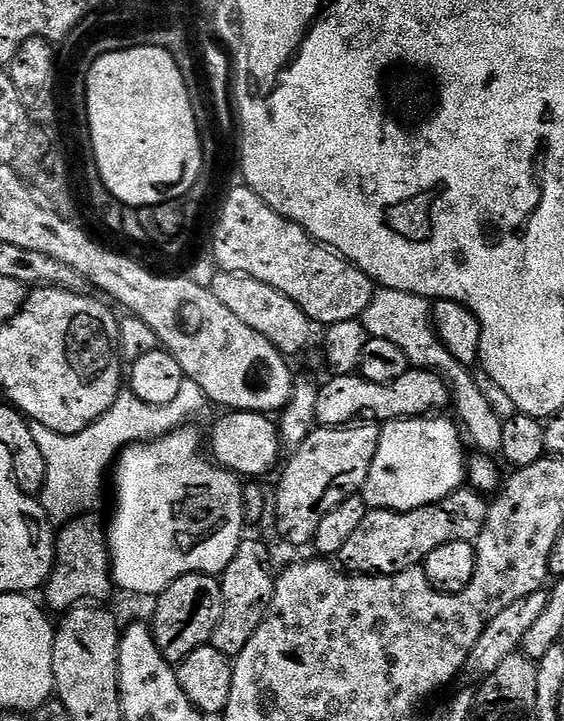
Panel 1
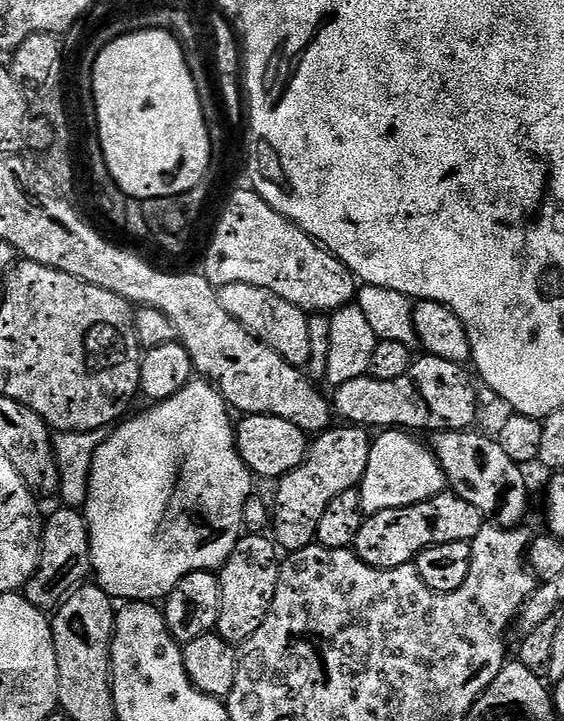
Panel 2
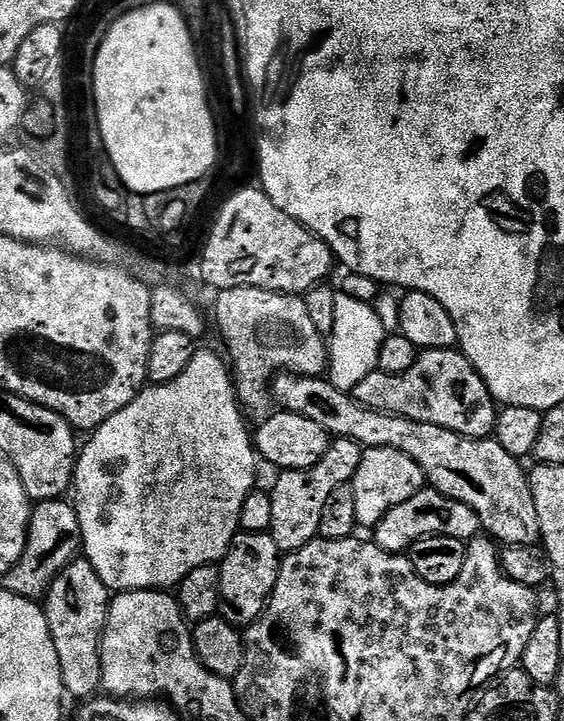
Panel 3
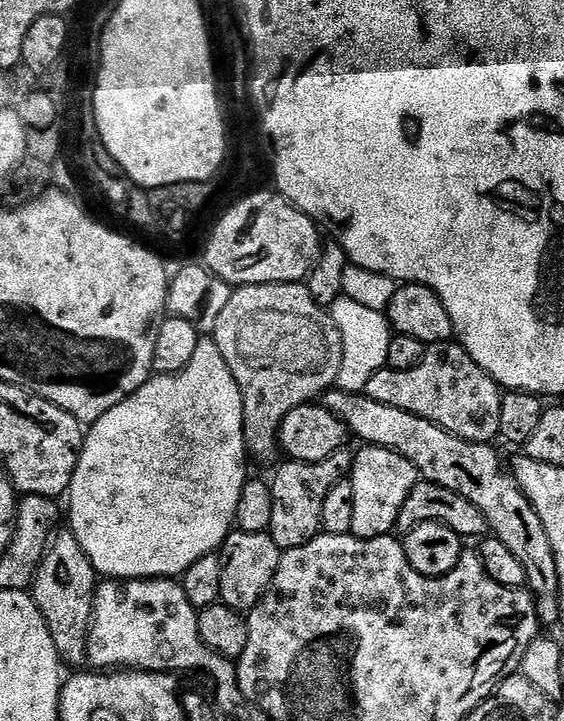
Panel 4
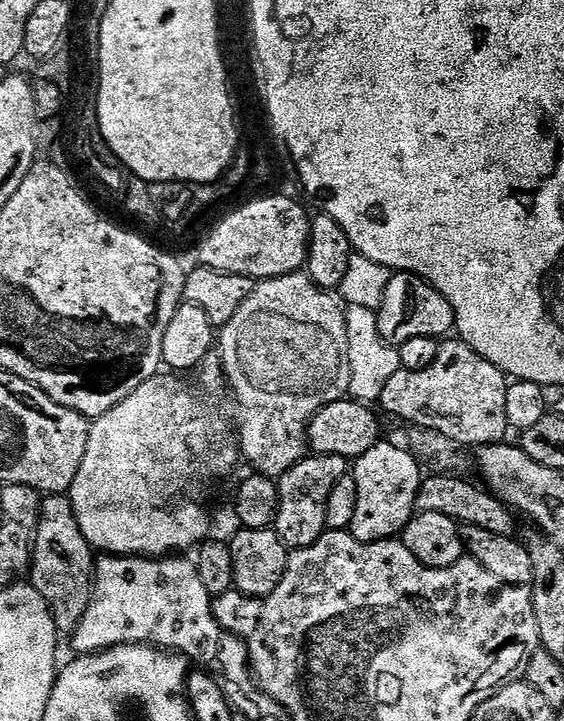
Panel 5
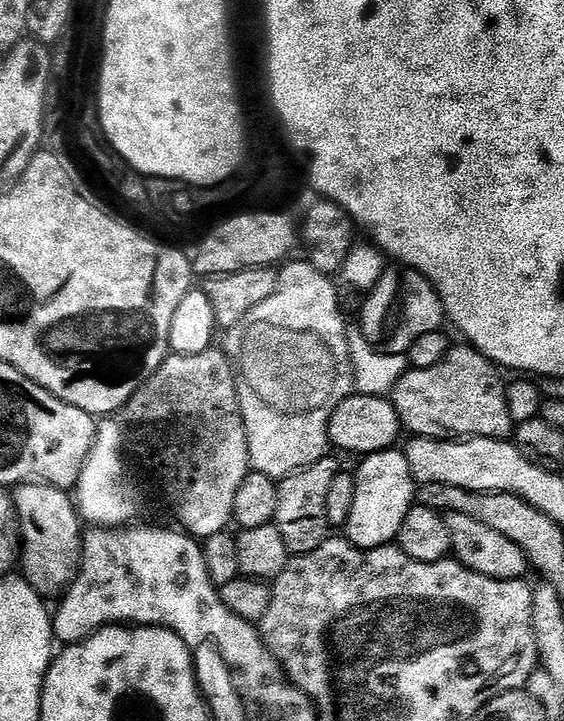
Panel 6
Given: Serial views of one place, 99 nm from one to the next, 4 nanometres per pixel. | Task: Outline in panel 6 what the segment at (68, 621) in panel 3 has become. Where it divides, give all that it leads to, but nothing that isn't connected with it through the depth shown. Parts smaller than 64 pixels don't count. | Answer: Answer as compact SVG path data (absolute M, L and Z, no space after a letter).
M22 484L14 492L14 512L18 517L18 528L24 535L24 552L22 548L22 575L29 586L45 598L59 597L68 591L80 573L82 555L82 521L77 512L73 497L65 489L51 488L48 484Z

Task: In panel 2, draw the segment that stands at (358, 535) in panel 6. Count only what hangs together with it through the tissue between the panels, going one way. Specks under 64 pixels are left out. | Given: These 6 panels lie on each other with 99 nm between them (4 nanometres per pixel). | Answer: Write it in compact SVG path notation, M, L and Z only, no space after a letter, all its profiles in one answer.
M384 430L372 440L370 462L366 462L366 474L360 480L360 493L365 513L382 510L398 510L426 502L445 491L446 481L442 466L436 460L431 447L424 444L411 431Z

